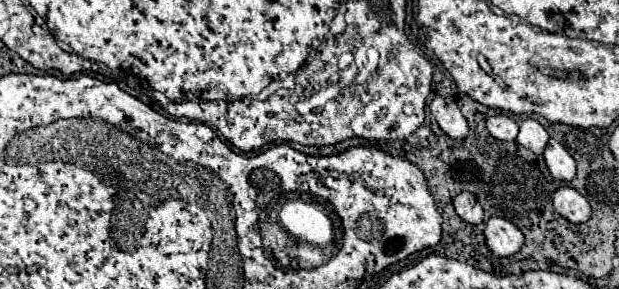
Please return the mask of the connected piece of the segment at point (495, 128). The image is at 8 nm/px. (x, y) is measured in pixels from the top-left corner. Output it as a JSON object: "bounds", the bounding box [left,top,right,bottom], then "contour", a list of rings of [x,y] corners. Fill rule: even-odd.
{"bounds":[485,115,519,141],"contour":[[[509,115],[489,117],[485,127],[487,127],[489,135],[499,139],[499,141],[513,141],[517,137],[517,131],[519,131],[519,125]]]}

